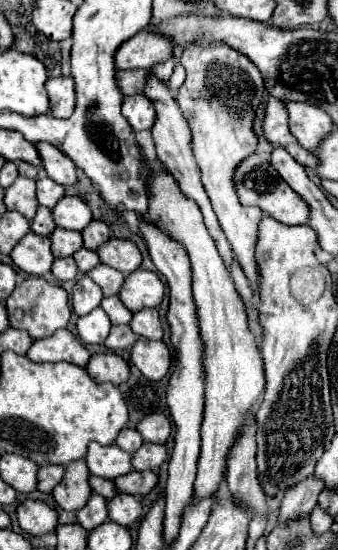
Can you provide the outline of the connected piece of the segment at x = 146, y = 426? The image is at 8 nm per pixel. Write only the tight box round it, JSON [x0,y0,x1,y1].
[136,413,170,443]

